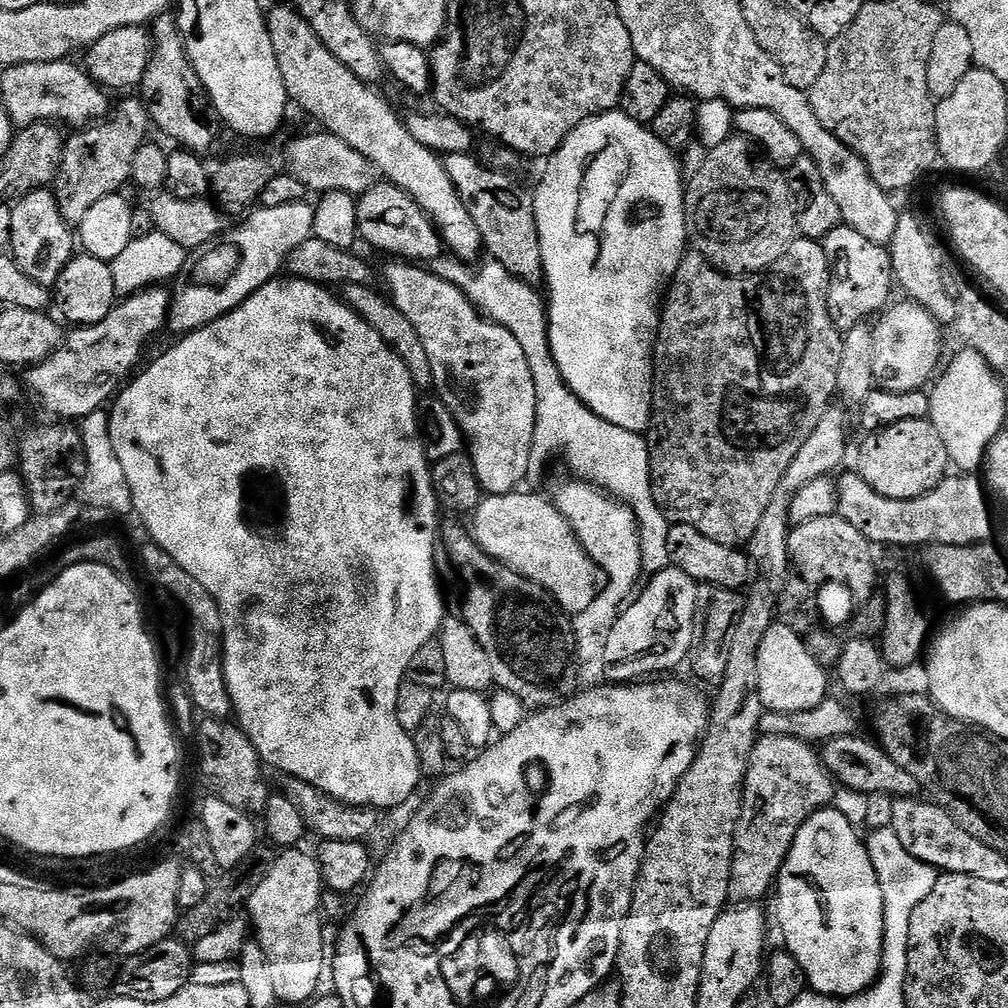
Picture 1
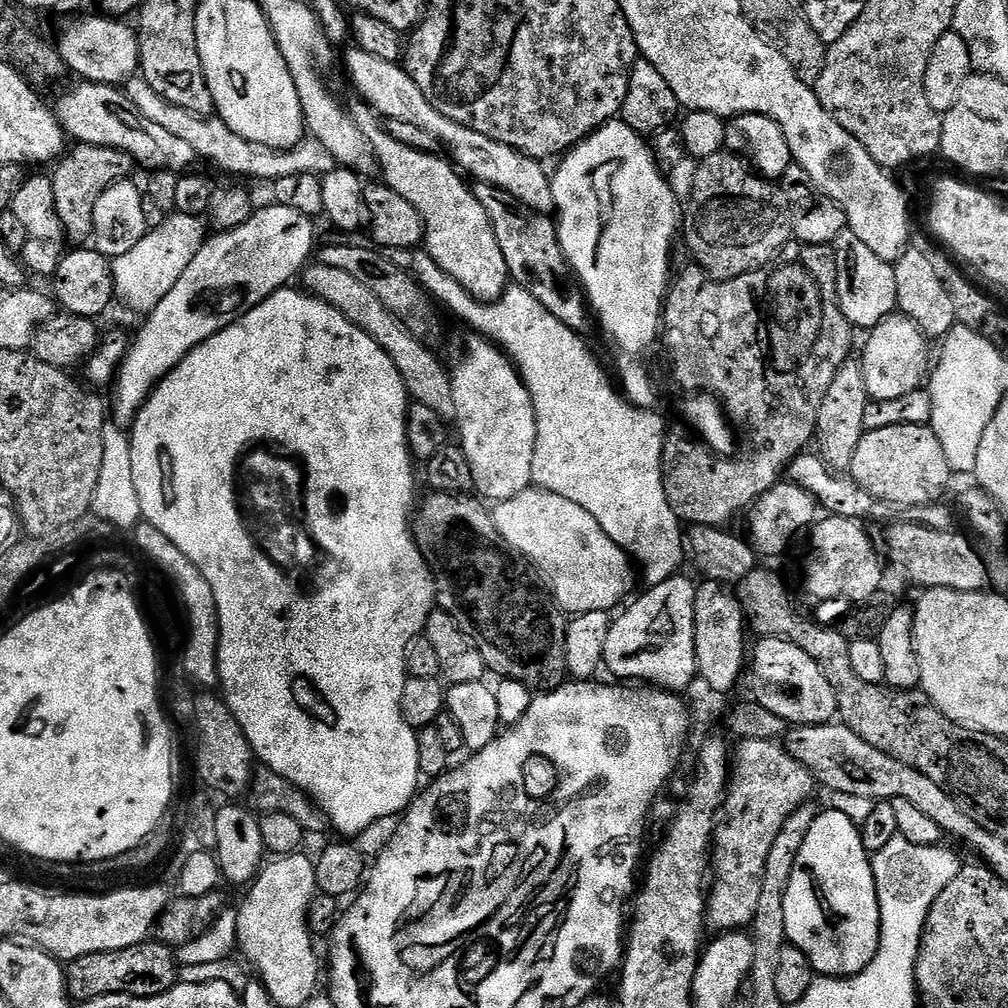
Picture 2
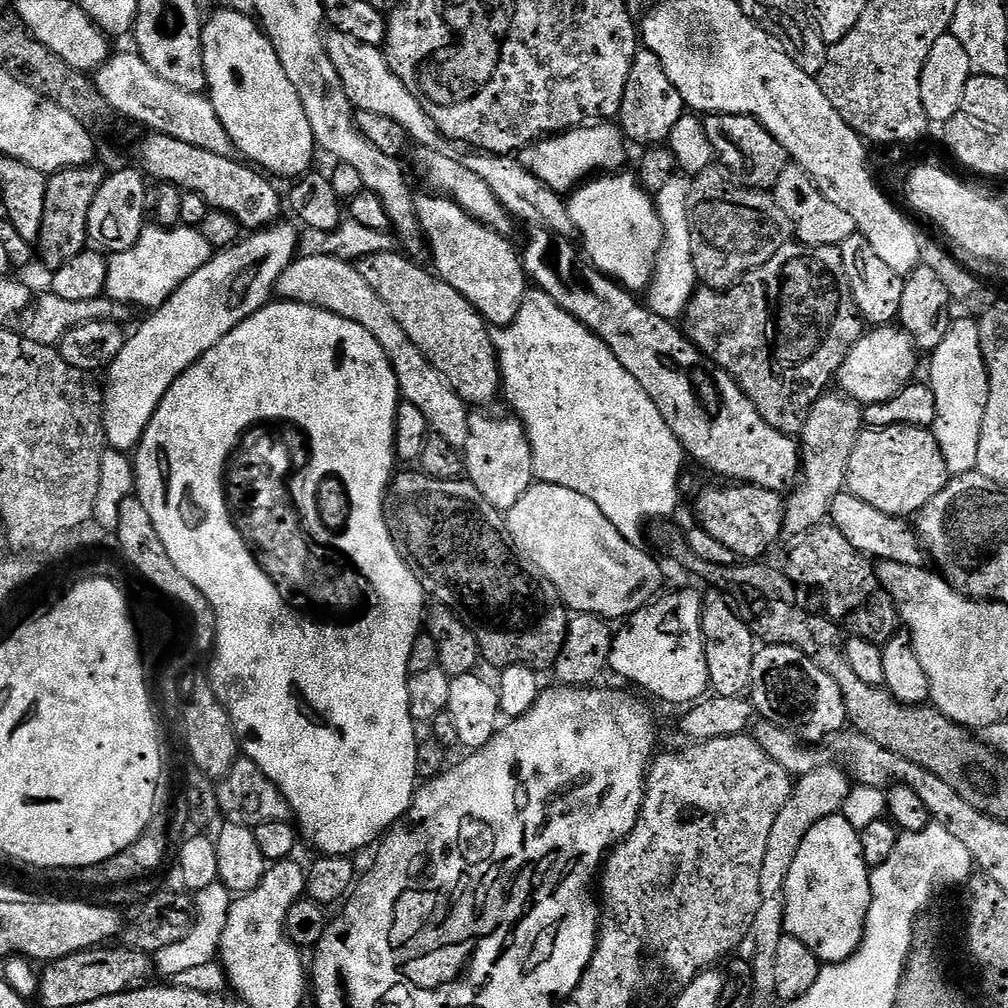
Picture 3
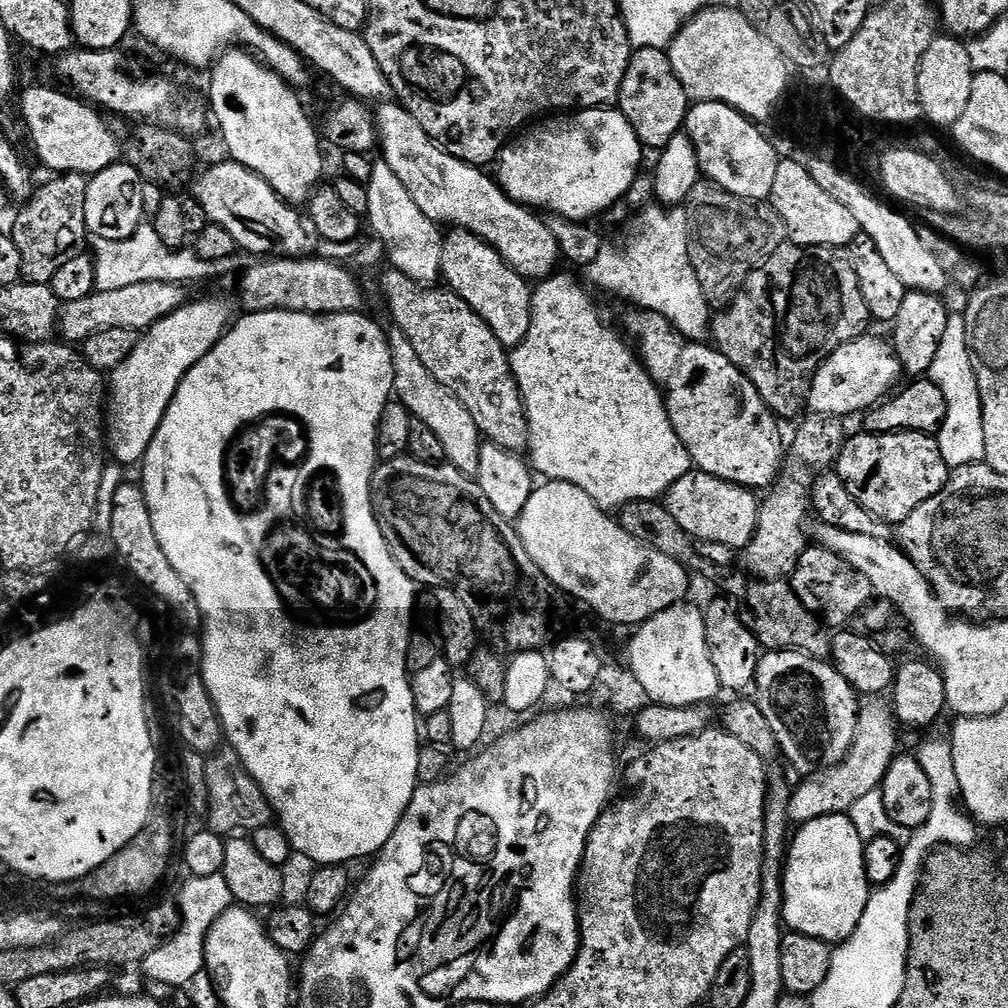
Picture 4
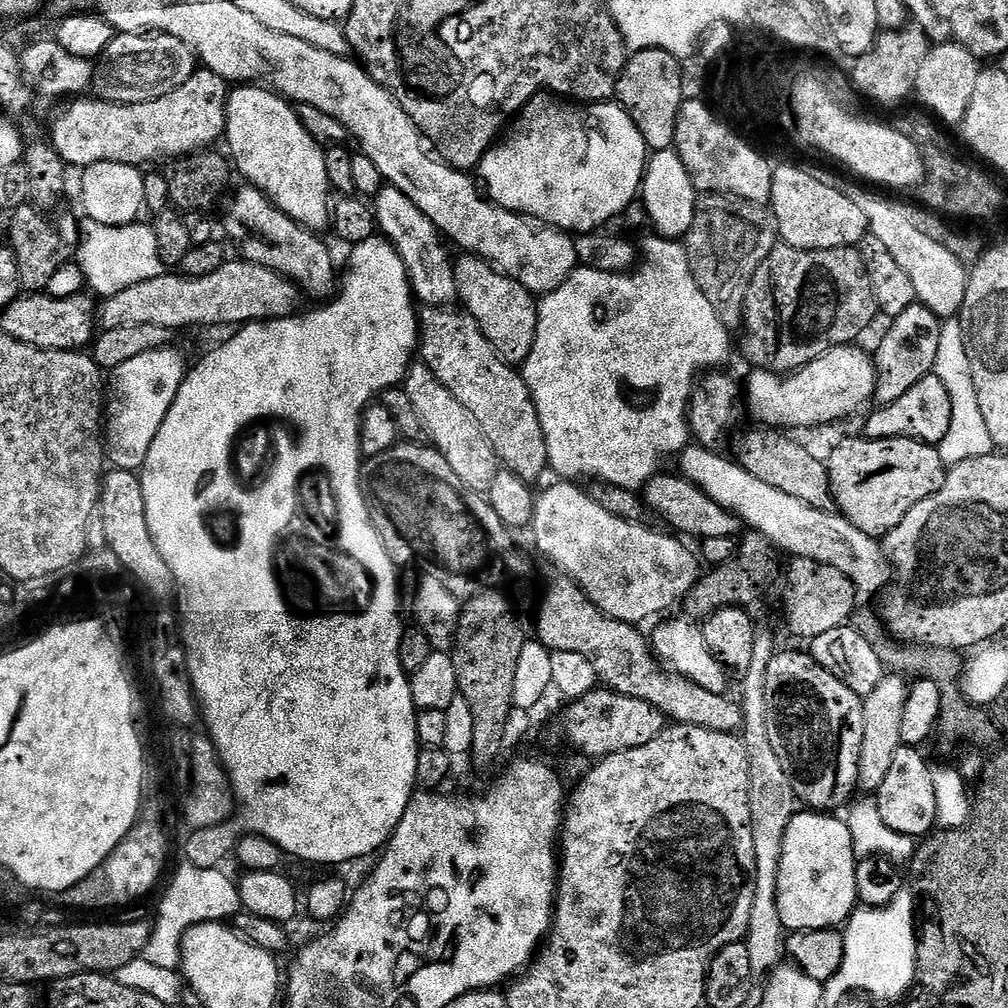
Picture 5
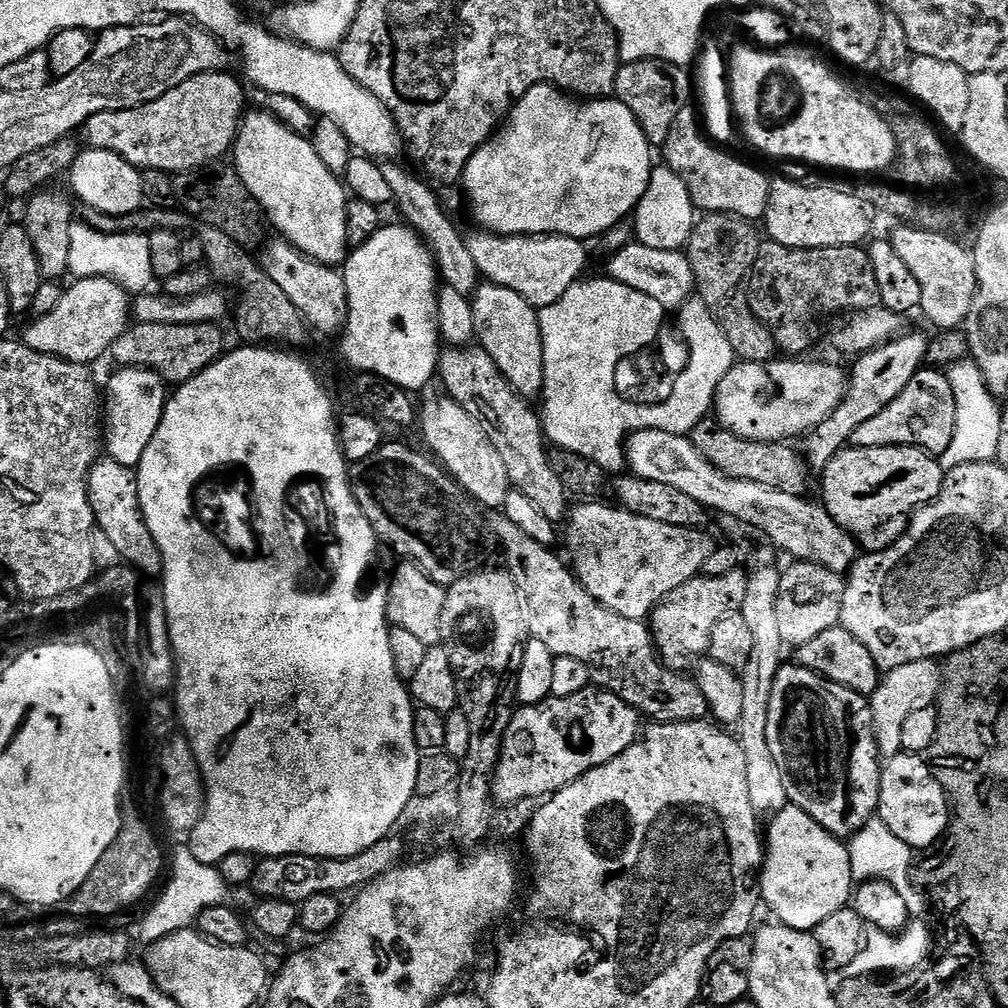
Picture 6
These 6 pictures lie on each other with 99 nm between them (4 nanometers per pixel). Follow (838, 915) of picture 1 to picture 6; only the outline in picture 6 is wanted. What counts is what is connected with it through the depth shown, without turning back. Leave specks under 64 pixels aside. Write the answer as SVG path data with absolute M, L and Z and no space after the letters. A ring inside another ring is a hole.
M789 803L786 807L780 809L771 817L772 825L768 828L768 857L762 860L762 875L759 877L760 894L763 903L768 904L768 908L773 912L775 919L781 924L785 924L788 928L793 928L799 932L811 933L819 924L826 922L826 918L830 918L830 914L838 914L838 910L849 907L850 901L854 896L854 881L852 879L852 871L850 870L850 854L848 853L847 843L839 836L832 836L818 822L814 822L814 818L810 818L810 814L806 814L806 810L796 807L795 804Z

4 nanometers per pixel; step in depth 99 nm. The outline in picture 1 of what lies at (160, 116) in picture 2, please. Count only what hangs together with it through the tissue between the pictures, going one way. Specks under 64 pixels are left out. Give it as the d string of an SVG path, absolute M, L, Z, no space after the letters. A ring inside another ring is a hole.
M315 130L309 136L300 136L292 140L284 148L284 164L287 175L298 178L302 186L309 192L323 194L326 192L348 192L359 198L372 185L377 183L378 173L372 164L354 146L346 146L342 138L333 132Z

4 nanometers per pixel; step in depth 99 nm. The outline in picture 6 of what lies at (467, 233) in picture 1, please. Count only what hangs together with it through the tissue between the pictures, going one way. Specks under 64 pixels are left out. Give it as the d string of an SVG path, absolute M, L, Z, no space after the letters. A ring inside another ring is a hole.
M487 282L481 283L470 299L479 347L494 358L494 366L502 370L517 394L525 398L539 397L544 391L544 359L537 309L526 302L522 294L514 294L514 290L506 290L506 286Z

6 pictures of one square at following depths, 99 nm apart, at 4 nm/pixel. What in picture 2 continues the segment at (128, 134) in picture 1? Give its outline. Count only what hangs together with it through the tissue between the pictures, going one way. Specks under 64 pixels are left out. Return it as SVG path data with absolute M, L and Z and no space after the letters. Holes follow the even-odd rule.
M83 142L77 144L77 148L69 147L59 157L58 163L51 169L53 172L50 172L50 179L54 186L58 218L64 227L67 243L84 246L93 239L94 206L98 206L98 198L106 194L109 186L122 179L125 175L124 168L133 167L134 161L122 150L90 146Z

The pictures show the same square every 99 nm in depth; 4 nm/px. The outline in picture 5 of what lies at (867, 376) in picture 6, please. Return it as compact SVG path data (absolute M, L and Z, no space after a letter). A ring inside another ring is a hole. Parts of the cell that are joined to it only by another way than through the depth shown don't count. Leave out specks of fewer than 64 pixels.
M917 302L910 310L895 313L888 333L880 340L880 345L874 351L876 361L876 394L877 405L883 406L902 398L910 386L929 379L934 372L934 358L938 358L938 338L940 337L941 317Z

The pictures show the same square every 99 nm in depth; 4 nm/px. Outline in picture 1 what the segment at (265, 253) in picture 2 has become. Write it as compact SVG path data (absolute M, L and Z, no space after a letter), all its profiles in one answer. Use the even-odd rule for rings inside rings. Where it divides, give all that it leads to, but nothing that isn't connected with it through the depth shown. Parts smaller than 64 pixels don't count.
M304 200L290 202L290 206L260 206L247 217L249 220L241 228L225 231L197 255L201 256L192 268L192 281L185 286L184 293L172 301L168 328L176 334L198 330L230 314L259 288L277 279L288 263L289 254L298 250L302 242L313 239L315 214L315 207Z

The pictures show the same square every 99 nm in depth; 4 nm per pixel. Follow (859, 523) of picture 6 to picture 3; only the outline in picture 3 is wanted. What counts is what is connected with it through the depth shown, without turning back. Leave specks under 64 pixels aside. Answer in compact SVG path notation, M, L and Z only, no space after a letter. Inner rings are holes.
M895 424L861 432L854 454L850 454L846 488L882 514L912 518L946 487L949 479L935 431Z

